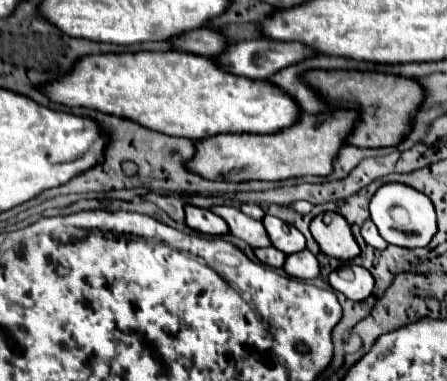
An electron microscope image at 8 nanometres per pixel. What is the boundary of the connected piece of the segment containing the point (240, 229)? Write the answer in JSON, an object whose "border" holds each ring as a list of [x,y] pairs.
{"border":[[[213,205],[211,211],[227,221],[231,235],[243,239],[251,247],[269,247],[271,245],[271,239],[269,239],[267,231],[265,231],[263,223],[253,219],[253,217],[247,217],[239,207]]]}

